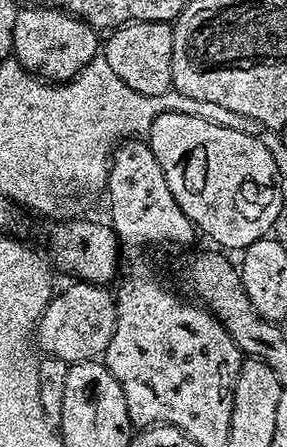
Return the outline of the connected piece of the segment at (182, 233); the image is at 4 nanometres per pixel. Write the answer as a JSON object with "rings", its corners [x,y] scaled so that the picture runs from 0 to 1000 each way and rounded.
{"rings":[[[443,309],[404,329],[394,356],[373,378],[373,416],[366,441],[387,454],[387,485],[380,499],[401,512],[425,553],[456,573],[484,573],[509,546],[568,546],[585,537],[596,546],[652,546],[676,528],[686,528],[666,490],[617,461],[603,434],[589,425],[589,407],[575,407],[575,389],[561,389],[561,362],[533,345],[523,320],[484,309]]]}

